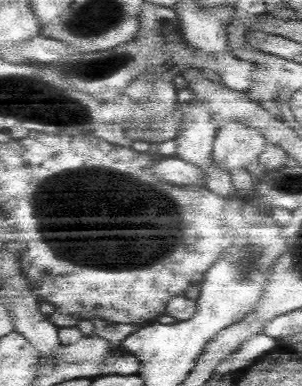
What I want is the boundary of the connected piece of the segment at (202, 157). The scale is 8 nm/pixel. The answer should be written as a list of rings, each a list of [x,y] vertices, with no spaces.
[[[199,100],[191,103],[195,106],[192,117],[194,127],[184,127],[184,134],[179,134],[176,141],[175,156],[196,165],[204,177],[205,171],[213,164],[211,162],[211,148],[215,132],[212,118],[205,113]]]

